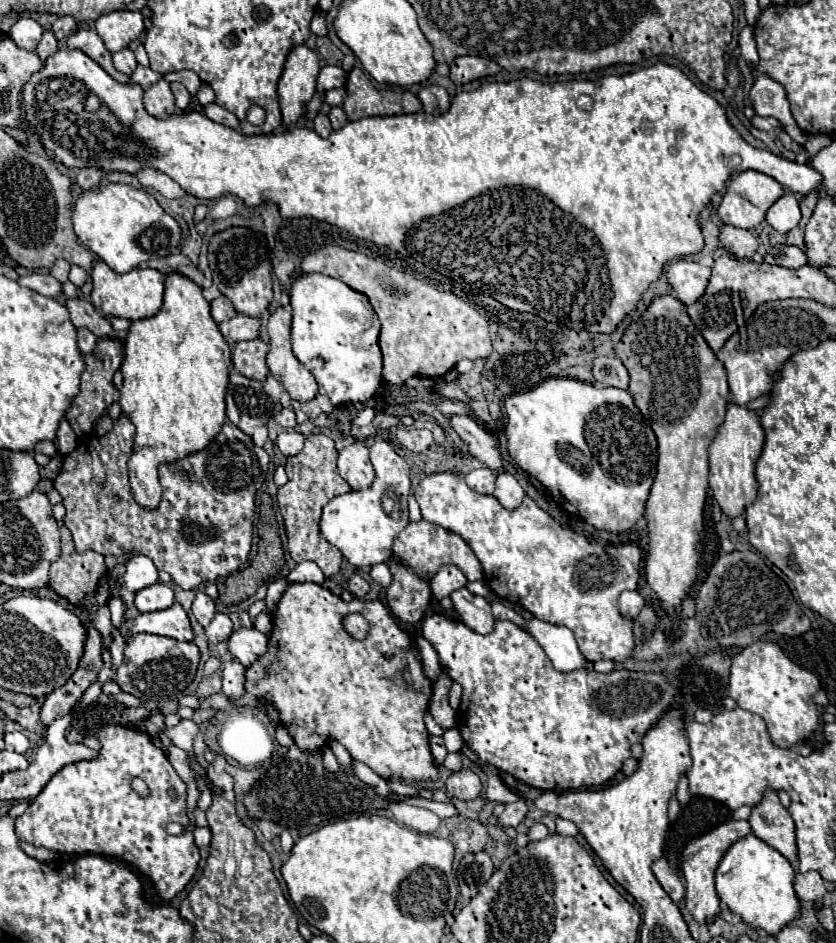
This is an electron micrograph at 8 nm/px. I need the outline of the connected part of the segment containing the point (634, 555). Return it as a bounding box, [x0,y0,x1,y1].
[415,472,643,662]

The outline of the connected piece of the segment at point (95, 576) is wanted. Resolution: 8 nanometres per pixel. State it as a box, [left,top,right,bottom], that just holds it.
[49,526,109,614]

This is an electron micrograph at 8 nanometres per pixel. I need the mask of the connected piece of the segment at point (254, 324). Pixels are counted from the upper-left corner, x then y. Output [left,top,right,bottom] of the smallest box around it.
[219,314,261,342]

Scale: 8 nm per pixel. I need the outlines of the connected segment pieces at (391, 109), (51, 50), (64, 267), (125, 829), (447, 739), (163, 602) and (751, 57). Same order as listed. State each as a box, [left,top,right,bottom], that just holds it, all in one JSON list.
[[343,68,422,120],[35,30,57,60],[49,260,69,282],[15,726,199,900],[443,728,464,753],[135,582,175,612],[739,26,759,64]]

